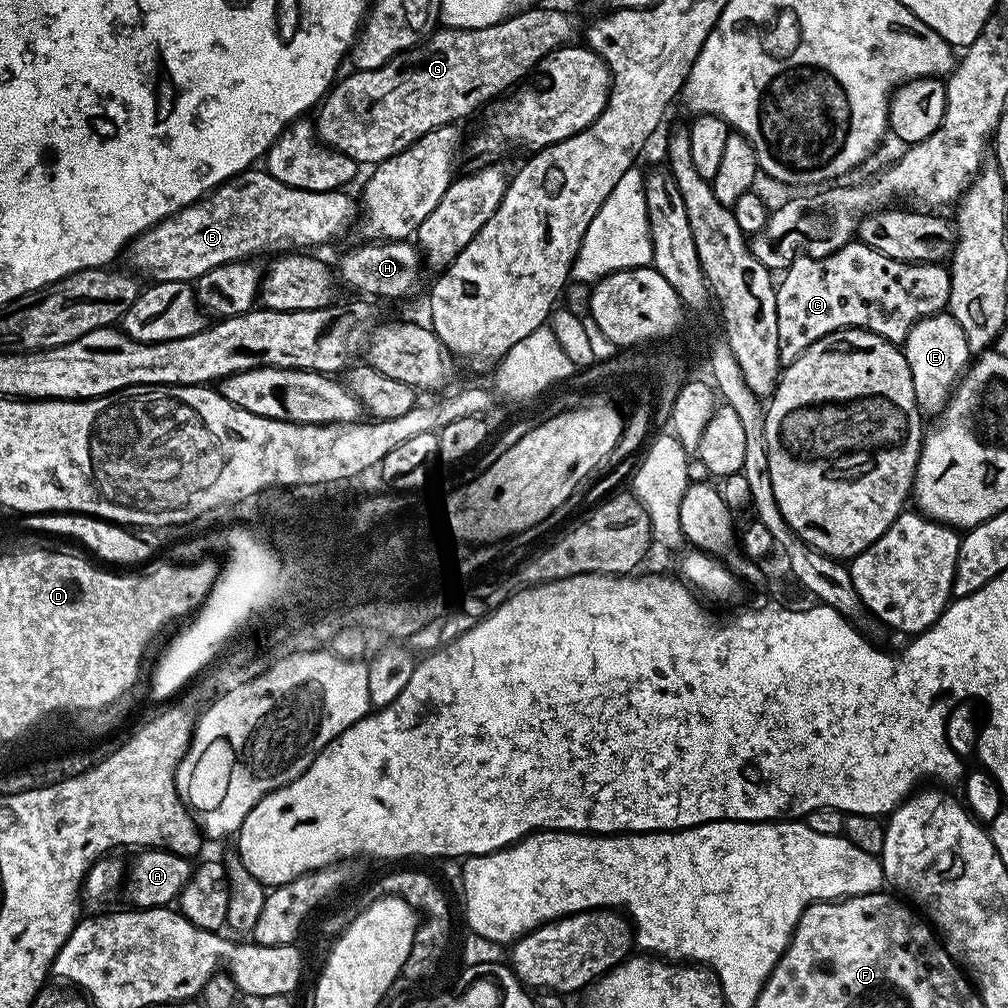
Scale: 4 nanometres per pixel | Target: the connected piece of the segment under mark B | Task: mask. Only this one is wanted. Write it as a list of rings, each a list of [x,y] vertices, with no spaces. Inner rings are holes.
[[[266,170],[256,171],[231,176],[195,204],[140,233],[126,249],[126,256],[137,268],[135,271],[153,276],[150,278],[156,282],[195,282],[224,263],[247,261],[258,257],[259,252],[276,254],[281,250],[312,250],[315,244],[324,244],[342,235],[351,224],[353,227],[358,204],[347,196],[347,191],[298,190],[286,186],[286,182],[278,182],[278,178]]]

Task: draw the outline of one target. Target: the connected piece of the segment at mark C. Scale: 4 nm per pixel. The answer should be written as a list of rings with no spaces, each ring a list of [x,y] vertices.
[[[859,242],[842,246],[828,256],[799,256],[789,268],[783,269],[781,276],[784,277],[781,280],[779,277],[776,284],[776,305],[778,350],[780,363],[784,366],[793,364],[818,338],[843,328],[865,328],[868,332],[886,338],[891,344],[903,345],[904,339],[915,324],[922,318],[945,311],[950,298],[950,272],[943,263],[898,262],[894,258],[886,258],[886,254],[878,254],[878,250],[870,250],[870,246]]]

